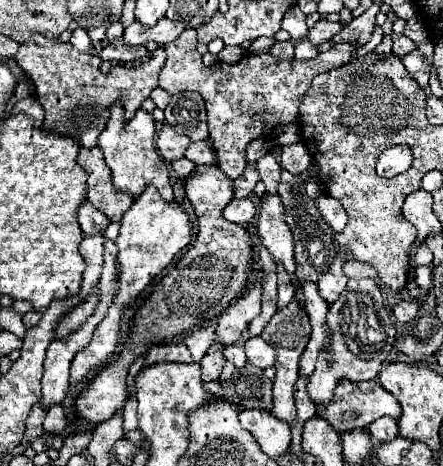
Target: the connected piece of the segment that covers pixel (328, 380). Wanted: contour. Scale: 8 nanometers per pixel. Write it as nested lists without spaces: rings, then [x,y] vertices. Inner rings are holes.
[[[350,279],[344,293],[330,305],[328,311],[328,327],[332,331],[330,351],[332,357],[320,355],[314,373],[308,377],[306,391],[316,405],[316,409],[324,411],[324,405],[332,401],[332,393],[340,381],[366,381],[374,379],[394,347],[396,327],[390,319],[388,309],[384,307],[382,291],[374,279]]]

